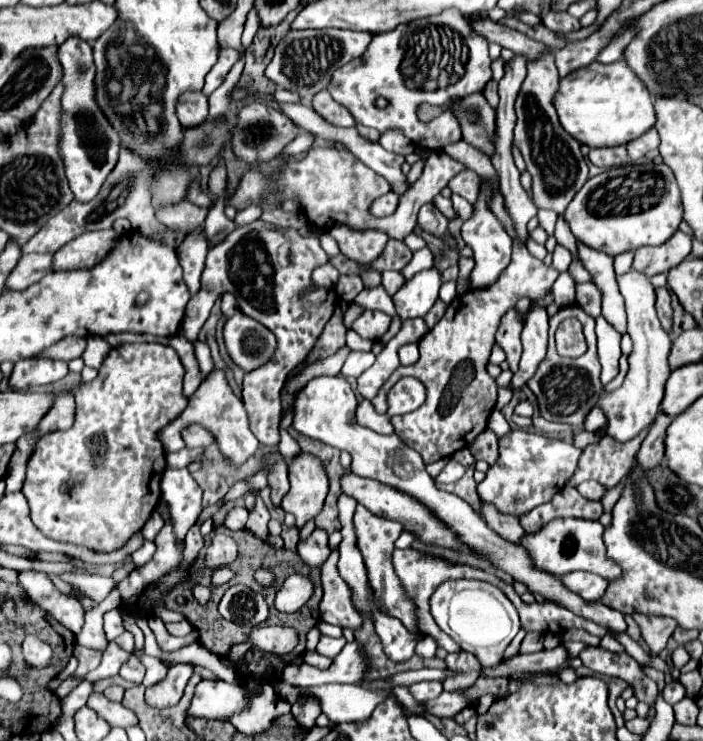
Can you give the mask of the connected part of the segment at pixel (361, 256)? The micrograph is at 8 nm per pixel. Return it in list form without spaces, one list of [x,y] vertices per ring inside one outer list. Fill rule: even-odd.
[[[342,224],[332,227],[329,234],[336,240],[343,255],[359,263],[371,263],[383,251],[389,239],[383,231],[377,231],[377,229],[355,231]]]

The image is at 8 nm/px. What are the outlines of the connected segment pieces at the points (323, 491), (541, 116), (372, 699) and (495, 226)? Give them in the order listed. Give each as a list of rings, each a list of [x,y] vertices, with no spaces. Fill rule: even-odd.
[[[301,451],[289,463],[289,493],[281,499],[283,511],[289,511],[297,519],[297,527],[319,515],[329,491],[329,479],[325,465],[319,457]]]
[[[547,55],[547,59],[539,59],[539,63],[527,65],[527,77],[519,91],[515,109],[517,109],[517,125],[515,125],[515,147],[521,151],[527,171],[533,177],[533,203],[541,209],[551,209],[555,213],[563,213],[575,193],[587,181],[587,163],[581,155],[579,141],[573,139],[559,123],[557,109],[553,105],[553,97],[559,89],[559,75],[555,71],[555,57]]]
[[[283,681],[283,683],[275,685],[275,691],[283,699],[287,699],[291,705],[301,697],[315,697],[321,705],[321,713],[325,713],[331,721],[363,721],[363,719],[369,719],[373,709],[389,697],[385,691],[374,693],[374,690],[361,689],[361,686],[357,684],[295,687],[295,685],[289,685]],[[335,701],[339,701],[337,703],[339,717],[333,717],[335,715]]]
[[[481,185],[481,195],[477,199],[475,213],[469,221],[463,223],[461,227],[461,235],[463,241],[473,249],[473,259],[475,259],[475,267],[471,271],[471,287],[473,289],[485,289],[491,287],[495,283],[495,279],[501,275],[501,271],[511,263],[511,237],[507,235],[507,231],[503,229],[503,225],[495,219],[495,215],[491,215],[489,207],[487,207],[487,185]]]

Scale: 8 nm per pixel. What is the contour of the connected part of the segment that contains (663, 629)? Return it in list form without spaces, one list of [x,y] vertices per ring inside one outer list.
[[[633,615],[633,619],[641,627],[641,635],[649,645],[649,655],[657,657],[665,649],[667,639],[675,631],[677,623],[673,619],[659,619],[659,617],[645,617],[645,615]]]

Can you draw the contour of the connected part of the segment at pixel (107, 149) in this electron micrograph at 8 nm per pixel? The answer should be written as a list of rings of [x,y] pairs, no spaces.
[[[67,39],[63,47],[59,47],[59,61],[63,65],[63,85],[67,91],[63,93],[63,135],[59,143],[59,151],[63,155],[63,163],[67,167],[69,187],[75,195],[75,201],[89,203],[101,191],[105,179],[117,163],[119,155],[119,135],[115,129],[103,119],[99,107],[95,107],[95,63],[91,55],[89,43],[79,43],[79,39]]]

